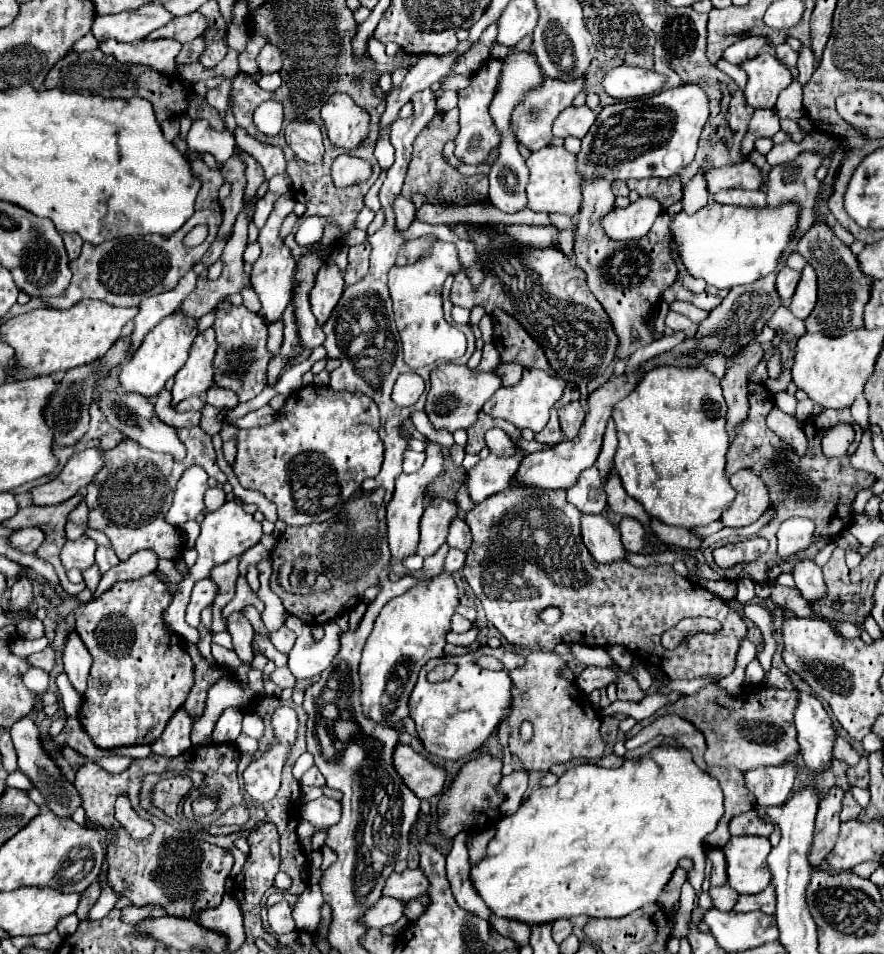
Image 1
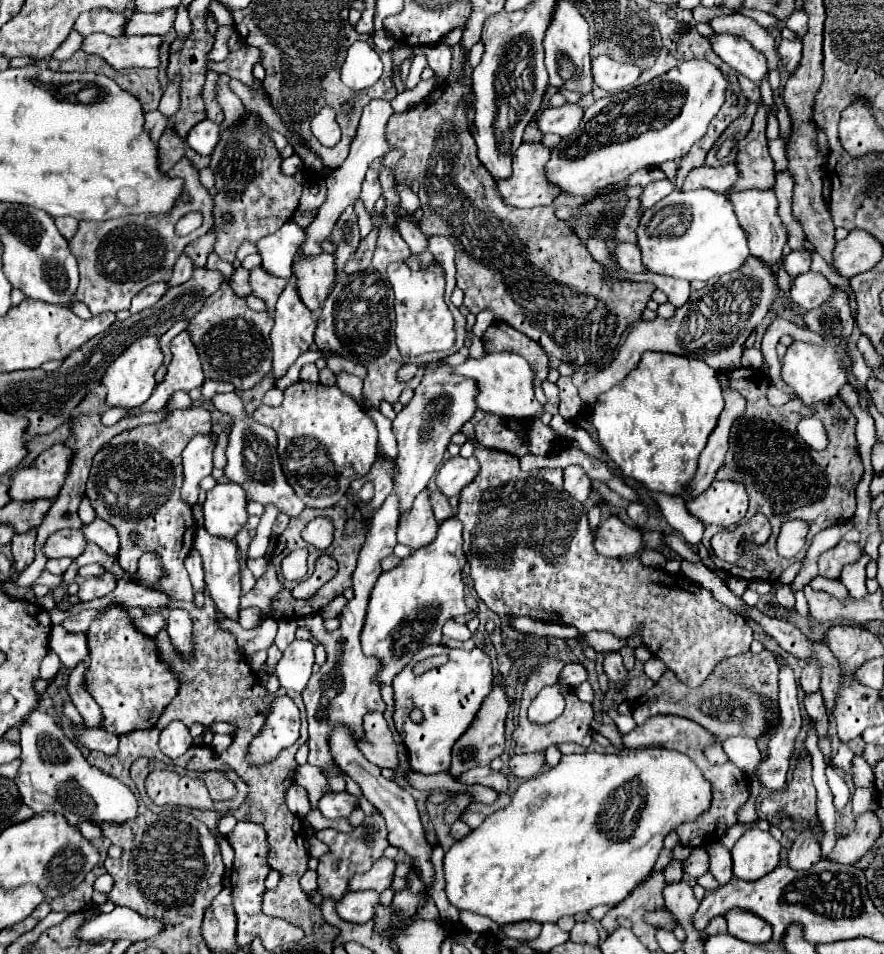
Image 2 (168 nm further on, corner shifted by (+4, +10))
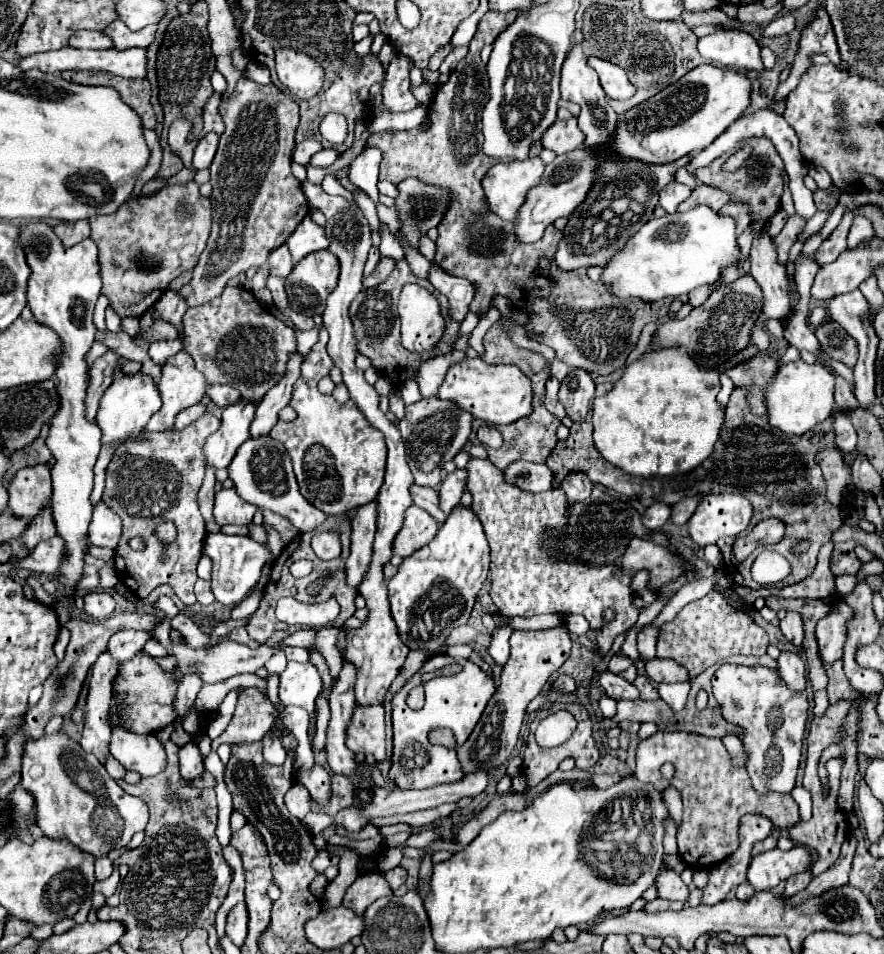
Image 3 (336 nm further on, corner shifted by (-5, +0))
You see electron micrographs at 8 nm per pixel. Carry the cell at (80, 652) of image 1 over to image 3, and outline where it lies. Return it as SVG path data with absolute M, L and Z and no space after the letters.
M112 726L110 754L126 770L136 770L140 776L156 776L166 768L164 748L154 734L134 734Z

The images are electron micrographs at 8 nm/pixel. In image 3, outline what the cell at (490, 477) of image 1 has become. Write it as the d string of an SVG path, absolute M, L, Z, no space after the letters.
M454 470L452 474L448 474L440 486L440 508L442 512L450 512L456 504L460 504L460 498L466 490L466 480L468 474L466 470Z

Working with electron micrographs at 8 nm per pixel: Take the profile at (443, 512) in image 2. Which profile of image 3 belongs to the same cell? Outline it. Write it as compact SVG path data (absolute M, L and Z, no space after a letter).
M414 484L414 486L410 488L410 492L412 492L412 498L414 498L414 504L416 504L416 506L424 508L438 524L446 522L446 514L442 514L442 510L440 510L440 506L438 506L438 492L436 492L436 490Z

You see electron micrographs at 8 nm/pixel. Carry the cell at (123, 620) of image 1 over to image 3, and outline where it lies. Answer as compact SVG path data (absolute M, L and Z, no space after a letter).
M138 652L132 660L120 662L112 692L122 728L134 734L156 734L162 726L172 724L178 716L174 710L176 690L178 684L174 682L174 674L162 670L154 658L146 656L146 652Z

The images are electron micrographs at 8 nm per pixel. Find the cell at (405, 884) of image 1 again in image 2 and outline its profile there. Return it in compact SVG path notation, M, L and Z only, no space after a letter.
M379 858L369 872L365 874L355 874L349 880L349 890L375 890L383 892L385 888L391 886L393 880L393 870L395 870L395 860L389 858Z

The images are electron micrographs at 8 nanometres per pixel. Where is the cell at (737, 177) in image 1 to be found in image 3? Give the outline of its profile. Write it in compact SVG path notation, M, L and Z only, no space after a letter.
M700 184L700 186L696 186L696 188L692 190L692 196L678 206L678 210L684 212L684 210L690 210L690 208L700 206L700 204L710 206L712 210L720 210L720 208L722 208L724 204L728 204L728 202L730 202L730 194L728 194L728 192L718 190L718 188L714 188L714 186Z

